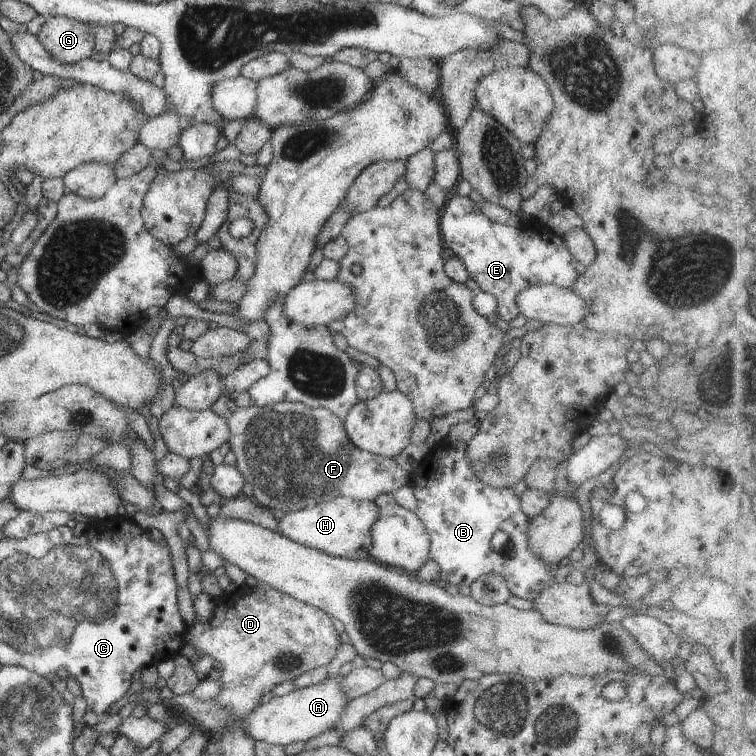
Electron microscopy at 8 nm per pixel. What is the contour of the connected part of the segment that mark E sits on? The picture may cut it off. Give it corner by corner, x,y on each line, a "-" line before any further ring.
452,193
444,206
440,220
442,238
464,264
467,276
477,282
484,292
496,298
497,316
500,319
508,323
520,314
516,296
528,286
552,283
572,288
579,275
576,273
577,261
562,237
549,229
536,232
524,230
521,225
509,226
493,222
482,213
480,204
469,196

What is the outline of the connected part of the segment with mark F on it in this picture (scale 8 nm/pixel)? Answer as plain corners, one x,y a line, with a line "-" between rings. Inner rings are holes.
277,402
265,407
236,407
227,421
230,428
227,442
236,456
238,470
242,472
244,480
252,484
252,498
270,509
292,512
332,500
336,496
374,501
380,494
392,493
409,484
410,474
398,466
393,457
366,452
354,446
343,427
343,420
326,408
311,409
295,402

